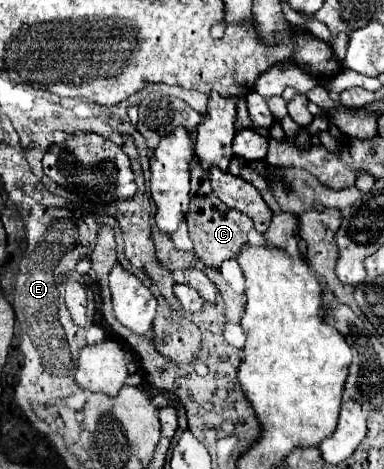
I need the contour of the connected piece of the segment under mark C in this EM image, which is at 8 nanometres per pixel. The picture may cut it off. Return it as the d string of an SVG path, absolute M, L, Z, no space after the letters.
M193 160L191 164L191 206L185 214L185 220L189 224L189 238L193 240L195 254L201 258L201 262L209 268L219 268L223 260L235 258L241 248L247 244L247 234L253 228L253 222L237 212L221 204L221 200L213 194L209 184L209 172L199 166L199 162Z

